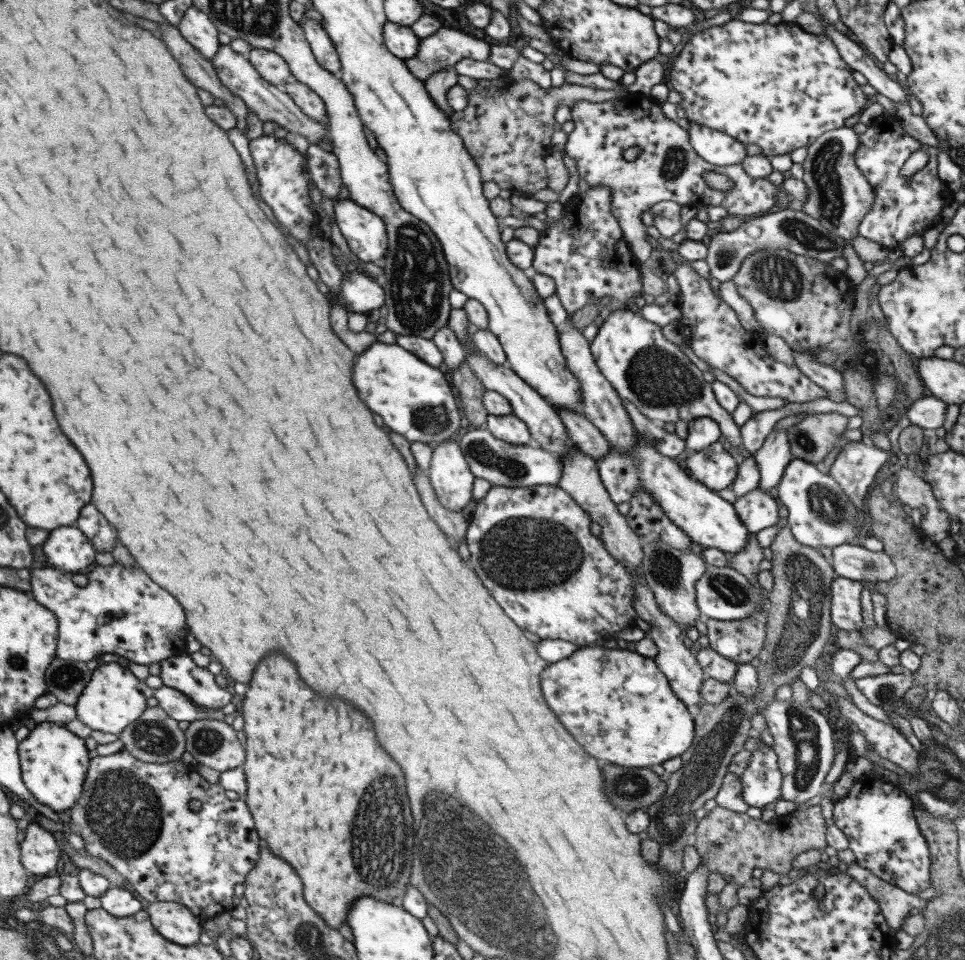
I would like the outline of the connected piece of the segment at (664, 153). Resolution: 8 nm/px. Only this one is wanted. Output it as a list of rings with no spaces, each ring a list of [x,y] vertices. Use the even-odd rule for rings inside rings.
[[[619,98],[605,102],[587,102],[578,100],[570,107],[571,119],[574,122],[573,130],[567,135],[563,148],[564,154],[569,156],[575,163],[577,174],[582,177],[589,187],[606,186],[610,194],[610,213],[618,222],[622,237],[627,243],[631,254],[643,264],[649,259],[651,247],[647,243],[646,226],[639,220],[639,214],[644,210],[661,201],[671,201],[685,205],[696,205],[704,208],[709,206],[721,206],[729,215],[737,215],[752,218],[769,210],[775,204],[775,193],[778,187],[773,185],[767,178],[753,179],[743,171],[740,164],[727,167],[719,167],[704,162],[702,158],[690,147],[688,132],[679,127],[673,120],[667,119],[661,113],[660,104],[641,98]],[[630,146],[639,147],[639,156],[628,162],[624,160],[623,151]],[[715,172],[731,180],[733,186],[729,191],[716,191],[709,188],[704,181],[703,173]]]

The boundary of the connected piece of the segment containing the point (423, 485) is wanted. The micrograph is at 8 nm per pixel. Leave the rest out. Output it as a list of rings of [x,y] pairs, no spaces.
[[[416,465],[413,480],[415,480],[415,488],[421,496],[421,502],[429,514],[429,518],[439,526],[439,530],[453,543],[455,546],[459,542],[463,542],[466,533],[467,522],[463,519],[460,510],[447,510],[439,503],[439,499],[435,497],[433,487],[429,484],[429,479]]]

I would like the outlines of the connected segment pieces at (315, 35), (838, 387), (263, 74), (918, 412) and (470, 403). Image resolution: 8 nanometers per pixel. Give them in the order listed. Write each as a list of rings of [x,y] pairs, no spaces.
[[[303,18],[299,24],[305,41],[307,41],[310,51],[314,59],[319,63],[319,66],[337,75],[340,70],[338,54],[333,43],[329,40],[329,37],[327,37],[327,33],[323,31],[321,24],[315,20],[306,18]]]
[[[792,350],[796,368],[815,385],[823,388],[830,401],[835,404],[846,400],[841,373],[831,365],[826,366],[813,360],[813,353]]]
[[[252,48],[248,52],[246,59],[263,80],[270,82],[276,87],[292,78],[286,62],[278,54],[275,54],[275,52]]]
[[[925,393],[921,400],[907,405],[909,410],[904,414],[911,425],[921,429],[937,429],[943,426],[947,405],[943,401]]]
[[[461,361],[461,365],[447,374],[450,384],[457,390],[457,398],[461,402],[461,408],[465,418],[469,421],[469,428],[480,428],[486,422],[487,411],[482,405],[485,386],[479,383],[479,379],[471,373],[467,361]]]

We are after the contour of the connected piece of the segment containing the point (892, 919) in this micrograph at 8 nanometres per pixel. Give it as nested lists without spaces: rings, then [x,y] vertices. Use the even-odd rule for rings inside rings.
[[[853,863],[848,866],[845,874],[851,876],[877,902],[887,928],[893,932],[901,927],[910,913],[924,909],[925,901],[876,878],[862,866]]]

